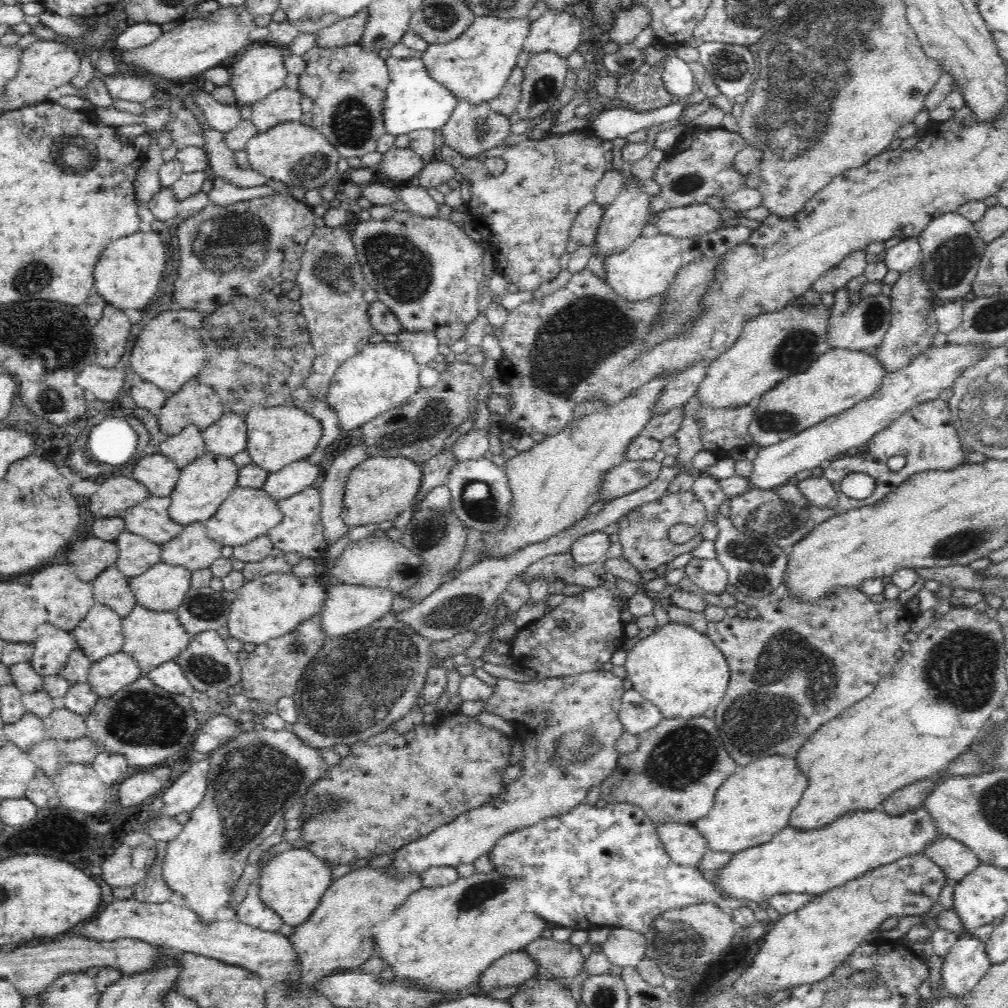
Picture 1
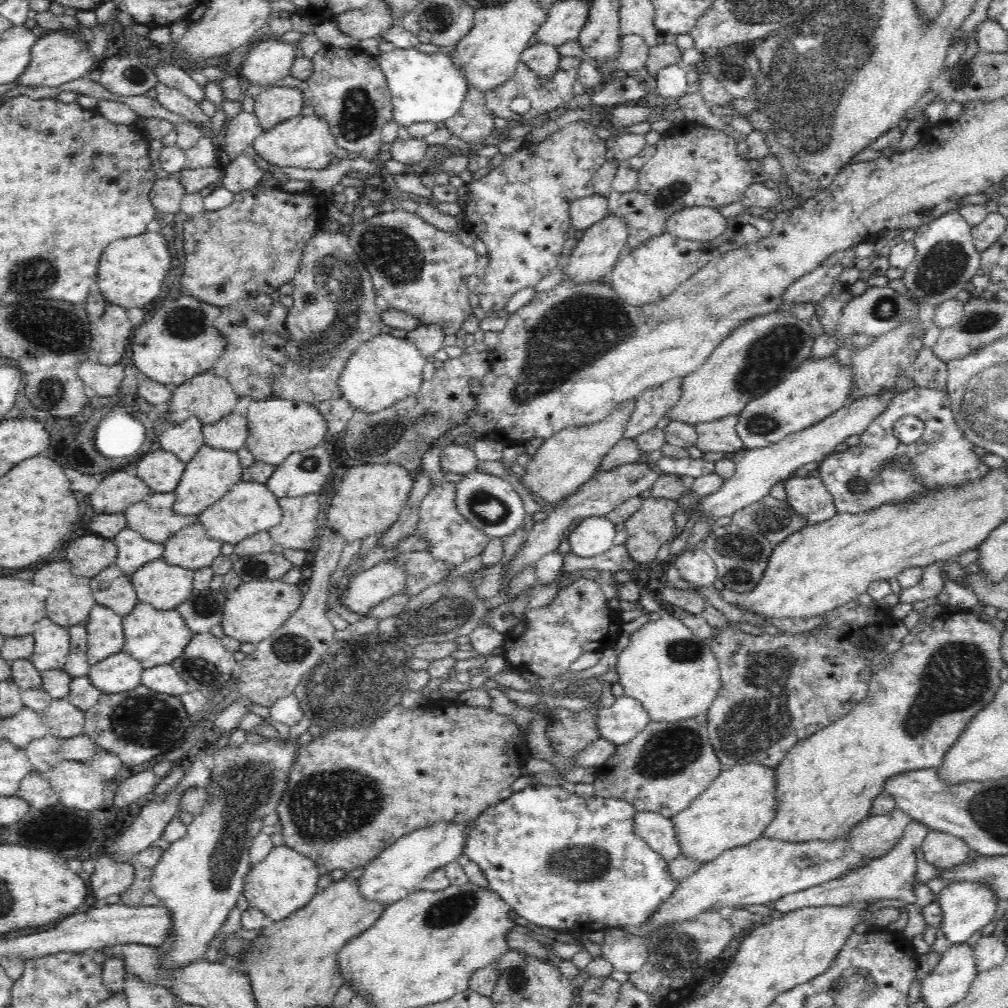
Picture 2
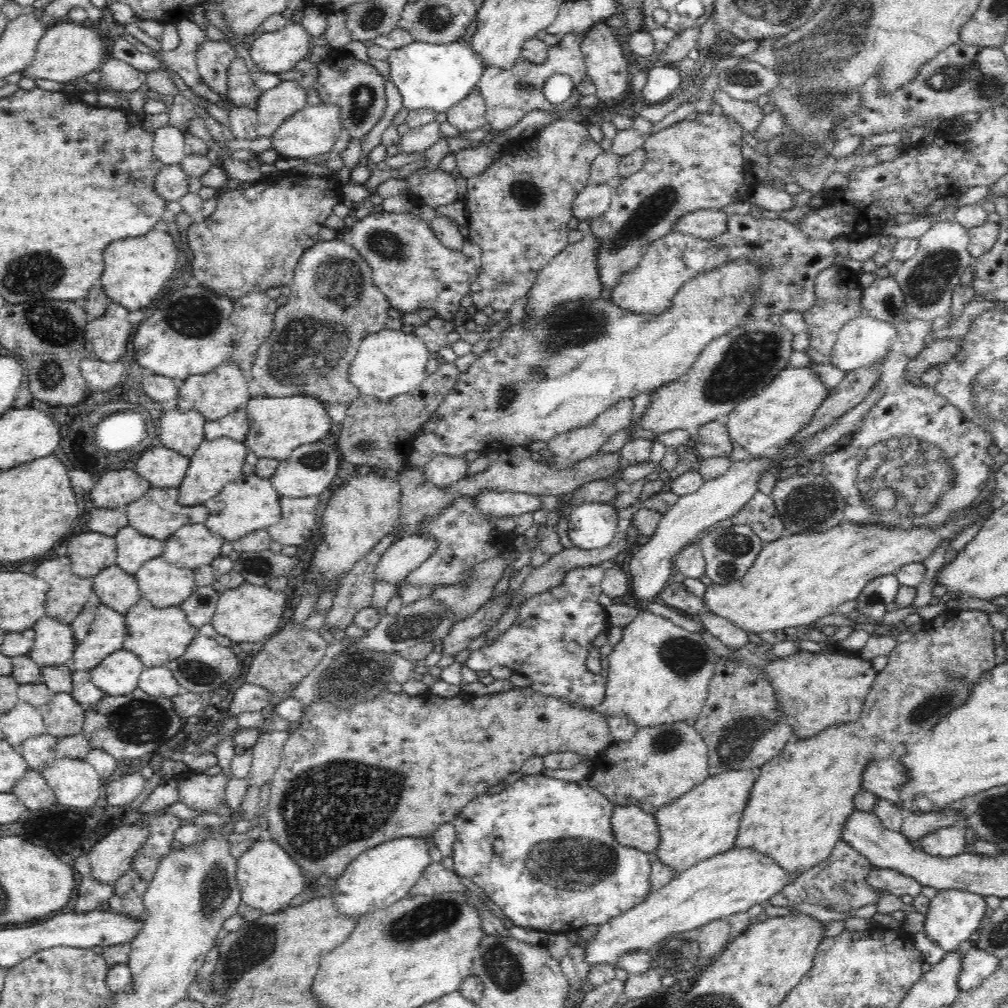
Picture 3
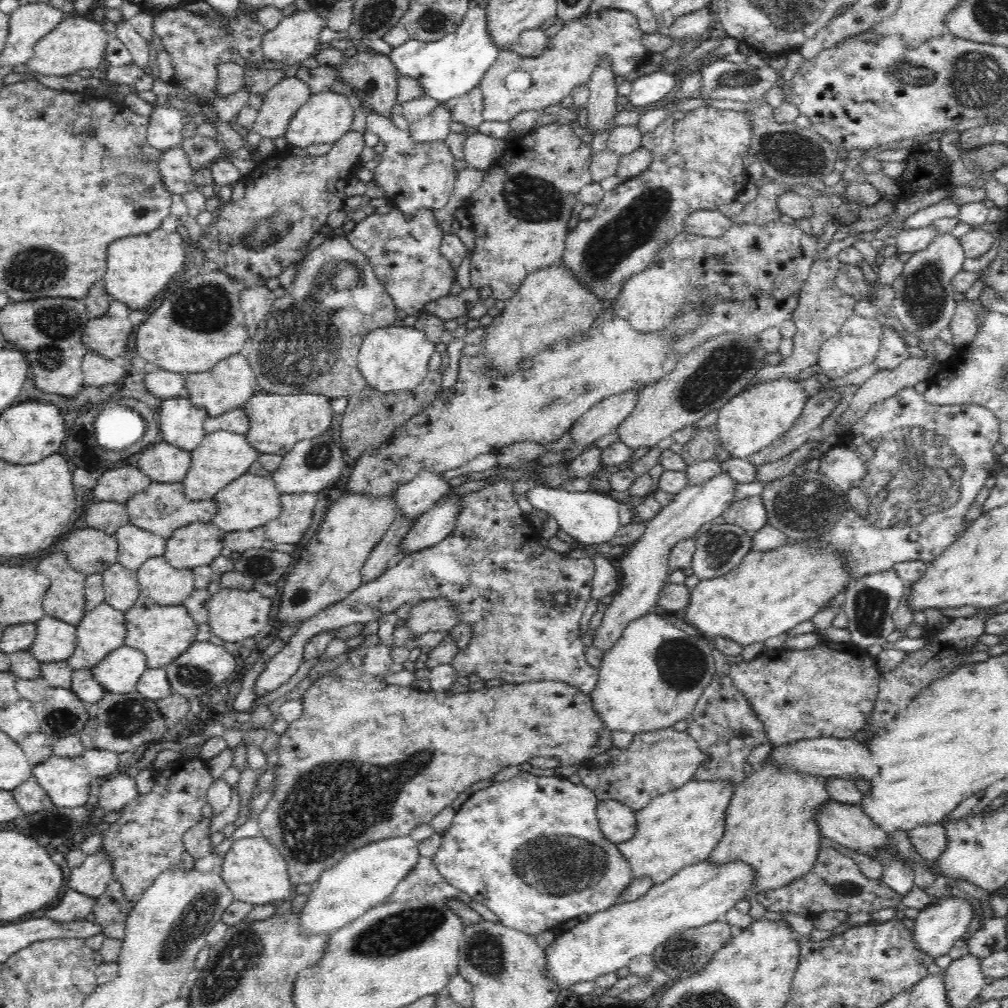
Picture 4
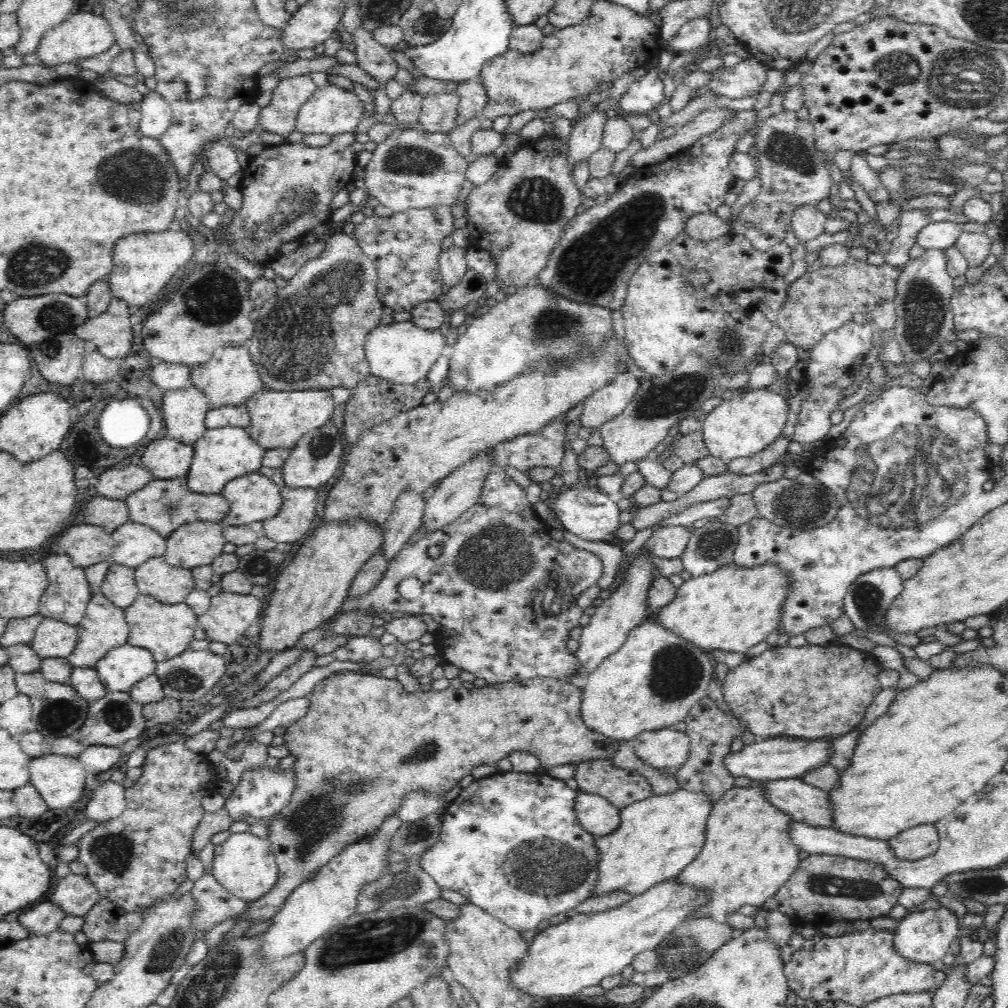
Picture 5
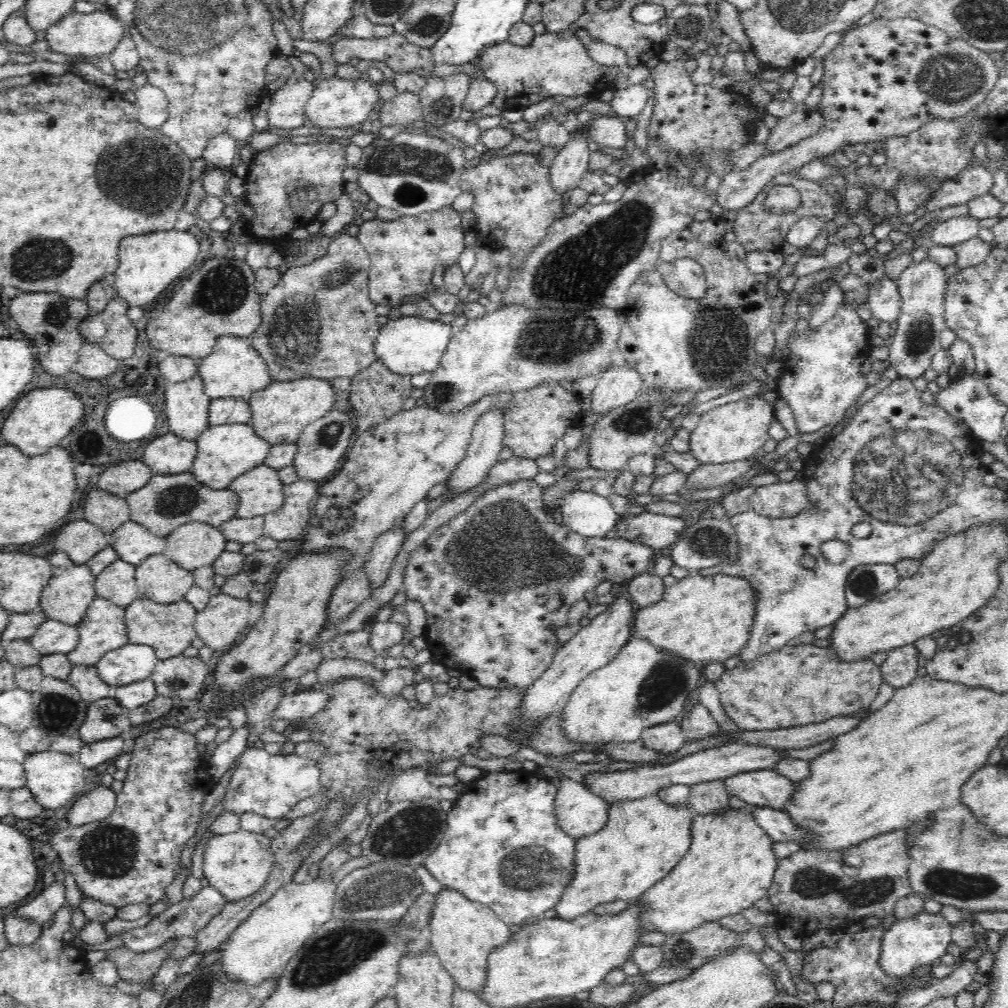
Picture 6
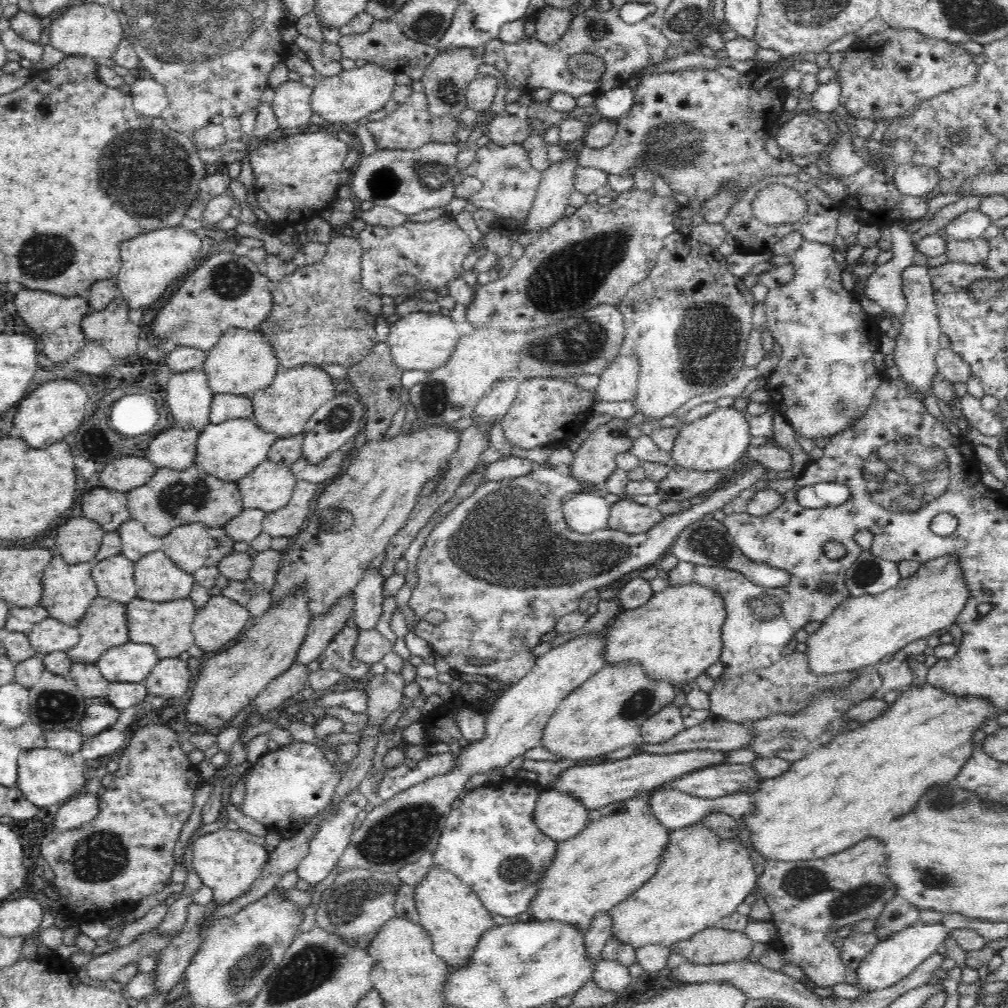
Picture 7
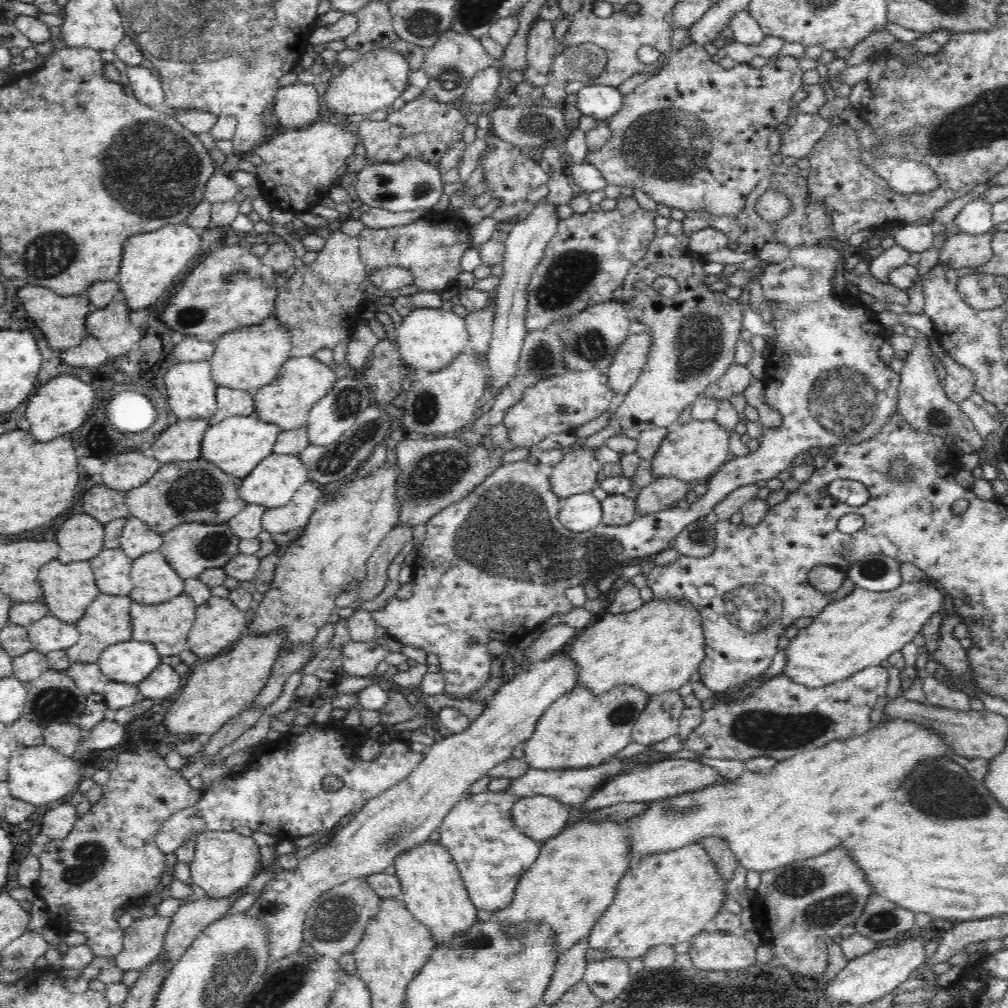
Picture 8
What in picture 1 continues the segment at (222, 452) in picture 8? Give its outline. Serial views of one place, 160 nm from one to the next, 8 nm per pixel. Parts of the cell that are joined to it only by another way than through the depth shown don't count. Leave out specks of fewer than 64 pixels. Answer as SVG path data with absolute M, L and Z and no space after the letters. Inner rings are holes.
M205 451L196 460L193 460L181 473L171 495L169 515L172 520L184 526L208 520L220 505L230 496L239 485L239 468L231 458Z

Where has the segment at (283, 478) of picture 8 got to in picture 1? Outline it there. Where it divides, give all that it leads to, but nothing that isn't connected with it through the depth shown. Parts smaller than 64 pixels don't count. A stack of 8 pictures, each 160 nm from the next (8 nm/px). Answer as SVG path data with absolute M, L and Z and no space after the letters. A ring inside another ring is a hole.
M238 485L224 500L220 508L208 519L201 523L207 528L208 536L224 546L237 547L254 540L257 536L267 534L283 519L282 511L263 488L242 488Z

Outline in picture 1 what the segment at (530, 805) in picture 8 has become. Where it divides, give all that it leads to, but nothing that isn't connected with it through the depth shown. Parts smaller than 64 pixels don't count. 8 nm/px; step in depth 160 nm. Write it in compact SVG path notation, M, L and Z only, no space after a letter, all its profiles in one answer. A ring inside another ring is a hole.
M664 822L656 825L656 832L676 864L695 868L708 851L707 840L692 825Z

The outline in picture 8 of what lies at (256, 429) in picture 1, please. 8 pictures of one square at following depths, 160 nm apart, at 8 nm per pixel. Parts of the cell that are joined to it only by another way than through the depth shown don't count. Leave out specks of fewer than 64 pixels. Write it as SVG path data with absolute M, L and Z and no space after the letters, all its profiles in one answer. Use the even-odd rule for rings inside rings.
M314 356L290 358L279 370L278 376L257 390L255 413L258 419L278 425L282 431L307 424L311 408L336 384L336 373Z

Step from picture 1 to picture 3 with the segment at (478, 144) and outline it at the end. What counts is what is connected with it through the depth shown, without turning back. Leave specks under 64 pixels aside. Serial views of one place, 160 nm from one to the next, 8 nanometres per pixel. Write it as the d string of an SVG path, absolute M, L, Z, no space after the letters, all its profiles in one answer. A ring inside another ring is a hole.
M478 88L447 110L447 121L456 126L460 133L482 128L485 119L486 101Z

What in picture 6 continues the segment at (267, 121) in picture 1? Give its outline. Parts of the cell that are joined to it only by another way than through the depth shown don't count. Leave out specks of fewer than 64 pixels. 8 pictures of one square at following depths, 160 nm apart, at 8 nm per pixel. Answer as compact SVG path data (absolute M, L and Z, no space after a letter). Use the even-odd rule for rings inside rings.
M291 74L290 78L269 97L269 124L276 128L298 128L306 120L306 103L314 85L307 74Z

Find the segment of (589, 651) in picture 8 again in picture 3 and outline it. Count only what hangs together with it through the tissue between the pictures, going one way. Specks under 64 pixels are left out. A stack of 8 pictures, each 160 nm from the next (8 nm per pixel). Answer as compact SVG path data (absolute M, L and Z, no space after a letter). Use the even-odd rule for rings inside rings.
M986 499L971 511L954 512L942 528L914 526L914 528L887 528L883 524L854 524L842 522L834 528L822 532L802 532L785 534L778 540L769 542L753 560L749 571L740 580L728 584L710 584L703 594L704 611L723 616L738 625L748 634L776 632L792 626L810 626L818 618L837 612L838 606L854 600L871 580L882 575L895 574L896 569L909 562L923 562L936 547L945 540L957 538L965 526L974 522Z

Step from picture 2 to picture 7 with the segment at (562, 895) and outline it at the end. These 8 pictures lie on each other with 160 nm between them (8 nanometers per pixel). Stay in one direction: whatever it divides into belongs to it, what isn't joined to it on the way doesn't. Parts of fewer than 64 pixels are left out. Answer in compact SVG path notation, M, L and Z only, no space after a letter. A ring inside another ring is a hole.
M516 776L510 779L504 779L495 784L488 784L481 781L478 787L470 791L462 800L460 800L451 810L450 814L448 814L446 828L442 831L438 846L433 855L434 863L440 865L444 870L456 874L466 886L469 886L474 893L476 893L476 896L482 901L484 908L487 908L493 914L499 914L506 918L514 918L514 916L520 916L522 912L526 912L531 900L535 898L539 880L543 879L547 866L554 858L558 840L552 840L549 836L540 832L540 829L536 827L536 817L534 817L534 812L536 812L535 806L539 801L538 797L541 790L542 788L538 784L538 781L527 781Z

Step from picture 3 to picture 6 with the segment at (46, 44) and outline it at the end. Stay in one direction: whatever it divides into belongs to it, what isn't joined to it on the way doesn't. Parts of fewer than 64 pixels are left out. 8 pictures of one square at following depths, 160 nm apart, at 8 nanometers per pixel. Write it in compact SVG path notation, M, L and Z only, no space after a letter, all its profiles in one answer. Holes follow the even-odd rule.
M99 7L89 14L78 11L69 12L58 22L46 30L45 39L49 42L50 50L69 56L106 56L118 46L126 33L123 24L118 20L111 9Z

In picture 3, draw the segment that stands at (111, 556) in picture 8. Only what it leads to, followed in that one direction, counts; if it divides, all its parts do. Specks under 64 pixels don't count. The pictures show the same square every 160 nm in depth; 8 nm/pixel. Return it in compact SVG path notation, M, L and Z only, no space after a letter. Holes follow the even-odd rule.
M117 564L104 568L93 579L93 591L100 597L101 604L120 614L124 615L141 599L136 577Z

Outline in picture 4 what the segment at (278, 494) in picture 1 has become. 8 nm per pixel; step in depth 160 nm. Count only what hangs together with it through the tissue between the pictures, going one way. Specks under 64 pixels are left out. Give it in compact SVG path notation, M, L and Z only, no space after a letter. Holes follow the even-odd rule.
M327 432L322 433L314 438L297 442L294 448L283 456L281 465L272 473L272 477L281 494L317 494L337 480L343 472L345 466L342 458L344 452L336 440Z

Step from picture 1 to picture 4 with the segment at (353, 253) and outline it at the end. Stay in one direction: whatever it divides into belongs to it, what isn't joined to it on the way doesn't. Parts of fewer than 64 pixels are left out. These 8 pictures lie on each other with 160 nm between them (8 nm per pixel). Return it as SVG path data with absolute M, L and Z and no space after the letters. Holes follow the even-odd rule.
M337 232L330 239L326 239L314 251L309 252L304 260L301 261L299 272L295 280L290 284L290 288L285 289L282 298L277 298L274 301L262 324L251 334L244 352L246 352L246 358L254 374L256 374L256 380L262 392L275 395L317 394L327 396L329 399L338 397L348 398L350 394L359 393L367 385L366 379L364 379L360 374L360 369L358 369L360 348L365 340L365 336L373 330L392 325L394 320L396 320L396 311L397 308L392 298L386 293L384 286L382 286L377 278L369 259L359 251L354 250L352 244Z

